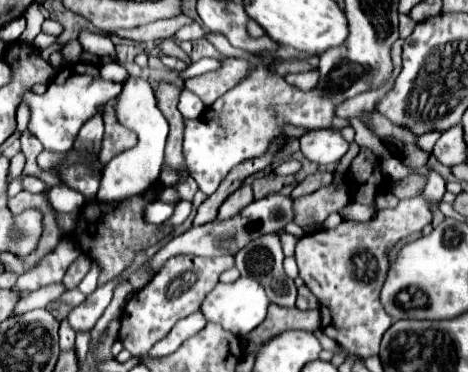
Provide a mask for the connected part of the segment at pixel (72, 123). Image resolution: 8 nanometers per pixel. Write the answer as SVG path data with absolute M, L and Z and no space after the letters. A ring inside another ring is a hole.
M70 63L64 65L56 77L50 81L44 95L36 95L34 91L22 93L22 103L30 107L30 123L28 131L34 133L44 149L66 153L72 149L80 127L96 113L98 105L114 99L120 93L122 85L104 81L98 75L98 65L94 63Z

